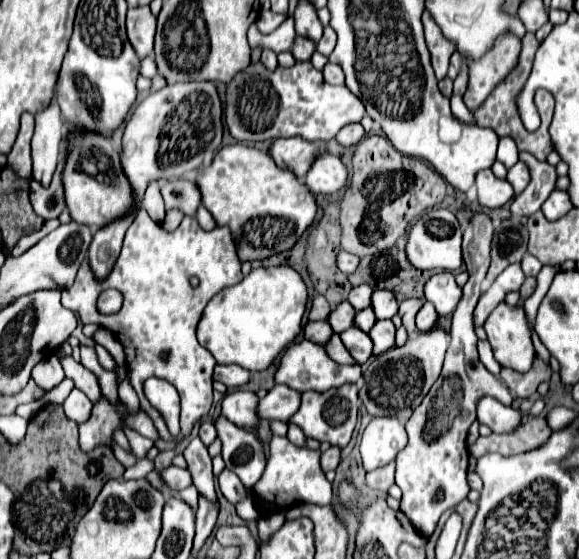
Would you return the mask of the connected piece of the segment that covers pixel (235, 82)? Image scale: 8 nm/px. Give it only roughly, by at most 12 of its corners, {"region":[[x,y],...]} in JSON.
{"region":[[311,62],[251,64],[227,88],[233,138],[331,140],[365,104]]}

